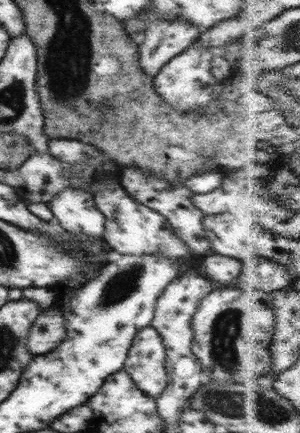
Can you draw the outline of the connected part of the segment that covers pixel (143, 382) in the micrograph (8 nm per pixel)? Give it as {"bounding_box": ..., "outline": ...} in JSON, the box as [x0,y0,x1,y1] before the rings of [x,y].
{"bounding_box":[122,327,168,398],"outline":[[[146,327],[136,333],[122,370],[139,390],[157,398],[168,386],[167,350],[155,328]]]}

